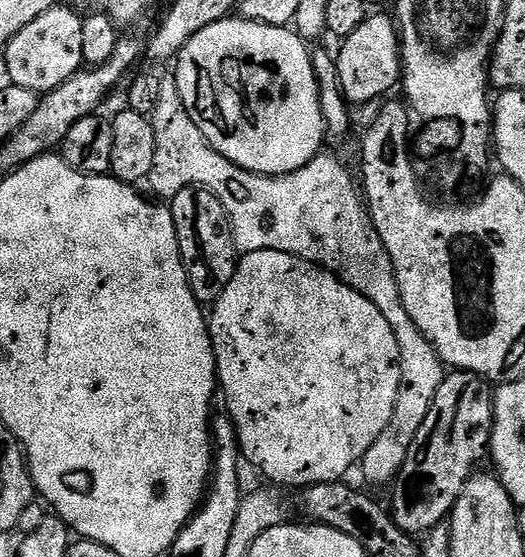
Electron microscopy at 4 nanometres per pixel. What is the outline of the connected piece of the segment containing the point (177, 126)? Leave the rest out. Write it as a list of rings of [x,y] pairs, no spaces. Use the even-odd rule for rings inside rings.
[[[166,75],[160,77],[162,88],[158,95],[158,107],[154,107],[151,115],[152,126],[154,127],[154,167],[150,171],[147,184],[152,185],[152,189],[157,193],[155,196],[160,199],[171,199],[178,195],[178,191],[182,191],[191,185],[201,185],[203,189],[208,189],[214,196],[220,200],[222,207],[228,213],[228,219],[232,222],[232,238],[236,244],[237,254],[253,253],[254,251],[286,251],[293,253],[296,257],[301,257],[303,261],[313,261],[315,265],[328,269],[331,273],[336,274],[341,281],[344,281],[354,291],[358,291],[358,295],[366,295],[366,299],[370,299],[370,303],[374,303],[374,307],[378,307],[378,311],[382,311],[382,315],[386,318],[386,323],[390,323],[390,331],[394,331],[394,339],[398,339],[398,351],[400,352],[400,386],[398,387],[398,399],[394,403],[394,415],[390,415],[390,423],[386,423],[386,427],[382,430],[382,435],[378,435],[378,439],[374,439],[374,443],[370,447],[370,451],[366,451],[366,455],[360,460],[358,466],[359,472],[364,472],[364,477],[372,485],[382,485],[386,481],[391,482],[396,474],[400,472],[402,463],[406,463],[406,455],[410,451],[410,443],[414,443],[414,439],[418,435],[418,427],[422,427],[422,419],[426,419],[426,415],[430,411],[430,403],[434,403],[434,395],[438,395],[438,387],[442,387],[446,376],[446,366],[444,360],[436,354],[436,348],[427,341],[418,331],[418,327],[410,319],[410,315],[406,311],[406,303],[402,303],[402,295],[398,287],[398,279],[394,271],[394,263],[390,259],[390,255],[386,251],[386,247],[382,243],[382,239],[378,235],[378,231],[372,227],[372,219],[368,216],[368,207],[364,200],[361,182],[358,180],[357,174],[348,170],[348,165],[340,157],[335,157],[329,151],[321,151],[317,153],[316,158],[310,163],[306,163],[306,167],[302,167],[293,173],[287,173],[281,177],[267,177],[261,173],[251,173],[242,167],[238,167],[234,163],[230,163],[230,159],[223,157],[219,151],[208,142],[206,135],[202,135],[202,131],[198,131],[198,123],[194,123],[194,119],[190,119],[190,111],[186,111],[186,103],[182,103],[182,95],[176,86],[175,76]]]

